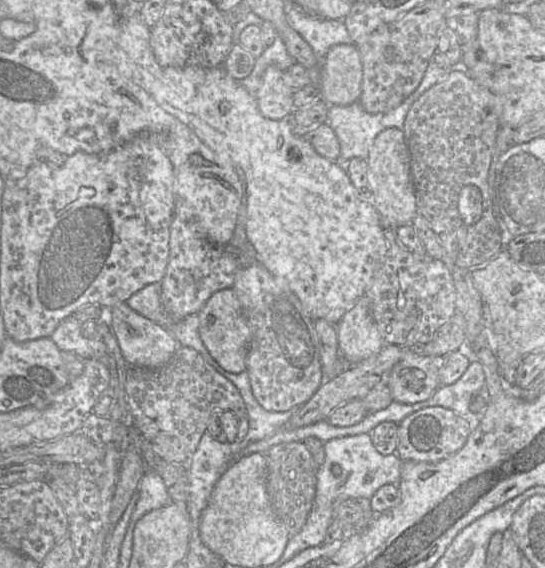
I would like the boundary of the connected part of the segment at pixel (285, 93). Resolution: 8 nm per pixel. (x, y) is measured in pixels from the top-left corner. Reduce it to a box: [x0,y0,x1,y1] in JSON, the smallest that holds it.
[256,66,294,120]

